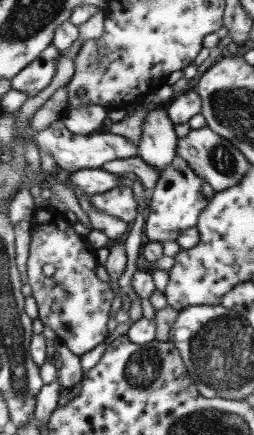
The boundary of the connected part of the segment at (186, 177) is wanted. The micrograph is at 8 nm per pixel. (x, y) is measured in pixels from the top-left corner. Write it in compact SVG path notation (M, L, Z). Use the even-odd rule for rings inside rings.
M177 156L160 174L156 188L149 194L150 202L146 210L147 218L143 233L153 242L164 243L173 240L177 243L184 230L198 225L201 213L217 193L209 182L193 171L185 159Z

